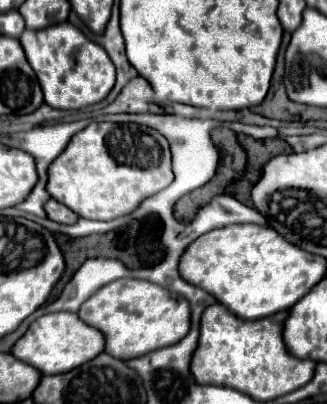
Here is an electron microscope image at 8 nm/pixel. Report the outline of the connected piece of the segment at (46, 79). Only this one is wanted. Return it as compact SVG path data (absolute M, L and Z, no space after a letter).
M58 23L38 31L26 29L20 37L20 43L28 63L34 67L46 103L54 109L82 109L94 105L106 99L114 87L116 69L108 53L72 23Z

